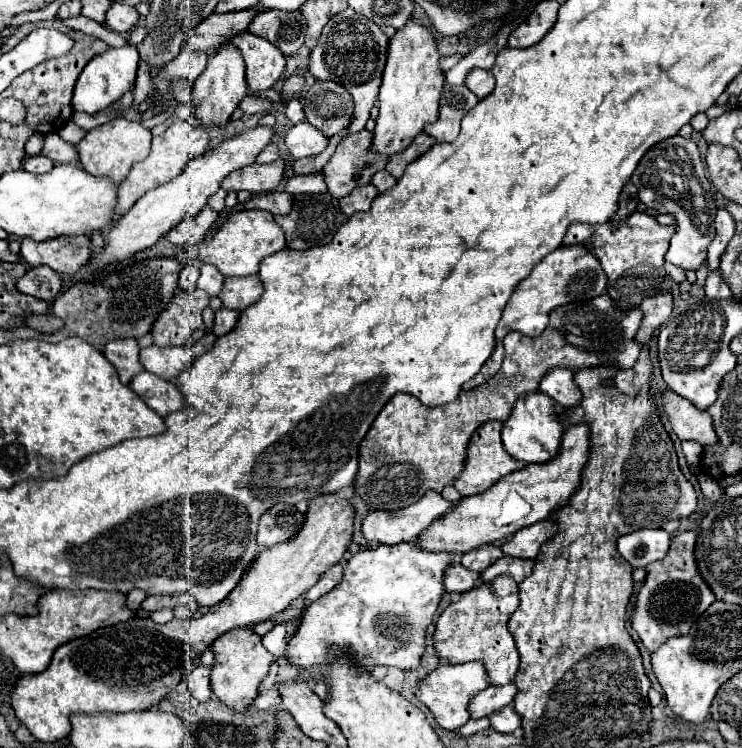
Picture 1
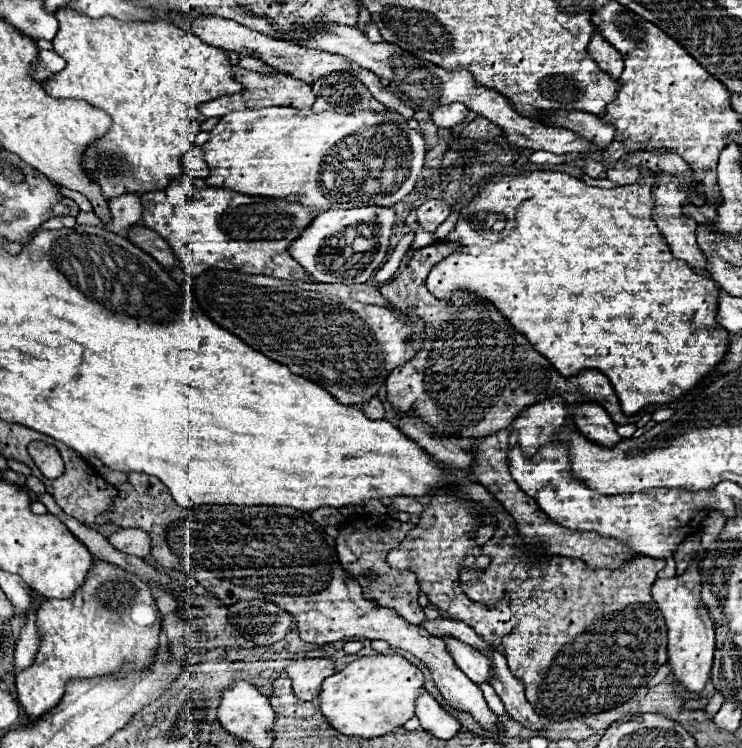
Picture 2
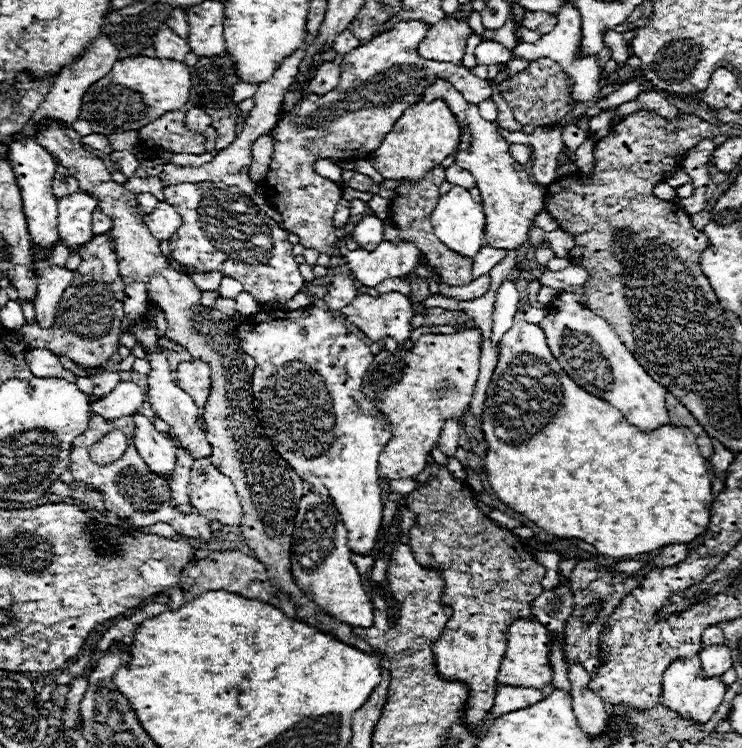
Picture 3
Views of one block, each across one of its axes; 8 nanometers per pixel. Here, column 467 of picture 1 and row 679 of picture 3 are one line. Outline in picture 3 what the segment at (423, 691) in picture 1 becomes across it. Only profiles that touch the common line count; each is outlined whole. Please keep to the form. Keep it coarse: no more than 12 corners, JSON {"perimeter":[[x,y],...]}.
{"perimeter":[[700,658],[674,660],[662,704],[704,724],[726,692]]}

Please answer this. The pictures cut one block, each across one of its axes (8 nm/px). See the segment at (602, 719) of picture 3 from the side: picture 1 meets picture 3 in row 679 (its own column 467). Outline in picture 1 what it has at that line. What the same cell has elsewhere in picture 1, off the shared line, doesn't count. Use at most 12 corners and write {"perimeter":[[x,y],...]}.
{"perimeter":[[450,564],[444,572],[448,592],[466,592],[474,588],[480,574]]}

